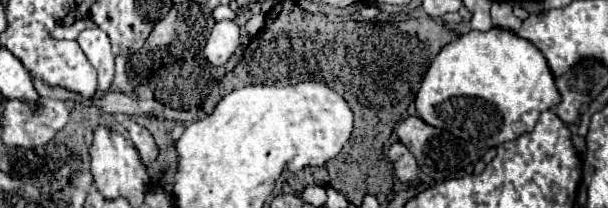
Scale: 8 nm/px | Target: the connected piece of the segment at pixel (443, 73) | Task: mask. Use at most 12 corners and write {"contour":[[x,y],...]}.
{"contour":[[509,30],[441,48],[417,116],[477,148],[561,102],[543,54]]}

